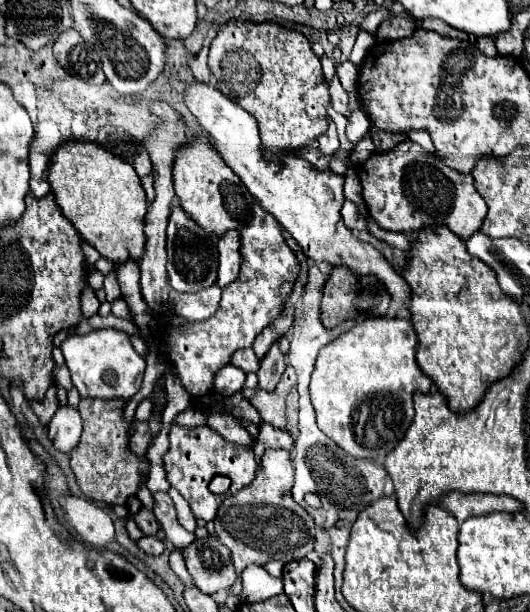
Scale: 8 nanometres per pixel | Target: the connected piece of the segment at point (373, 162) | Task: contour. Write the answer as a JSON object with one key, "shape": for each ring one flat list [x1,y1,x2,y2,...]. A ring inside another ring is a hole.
{"shape":[[407,140,407,144,399,144,399,148,373,154,357,170,369,214,385,230,417,232,423,226,445,224,453,234,469,240,487,216,487,204,475,190,473,176,449,168,441,158,426,154,425,149,411,140]]}

